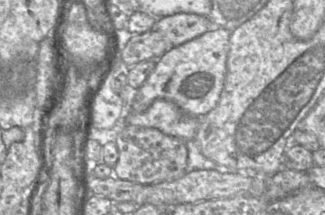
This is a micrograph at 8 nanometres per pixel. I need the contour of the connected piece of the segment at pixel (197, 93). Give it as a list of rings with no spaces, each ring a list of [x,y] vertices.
[[[213,26],[213,29],[183,43],[180,45],[177,45],[167,52],[165,52],[159,59],[157,60],[146,60],[146,61],[155,61],[155,67],[152,70],[152,72],[149,74],[149,76],[146,78],[144,83],[136,90],[134,91],[134,95],[132,97],[132,104],[130,108],[128,109],[130,112],[143,112],[145,111],[156,99],[167,99],[169,101],[174,102],[177,106],[179,106],[183,112],[185,112],[188,115],[200,117],[209,111],[211,111],[218,103],[220,94],[223,88],[223,83],[226,75],[226,63],[227,63],[227,55],[229,50],[229,37],[230,37],[231,31],[222,28],[222,27],[215,27]]]

